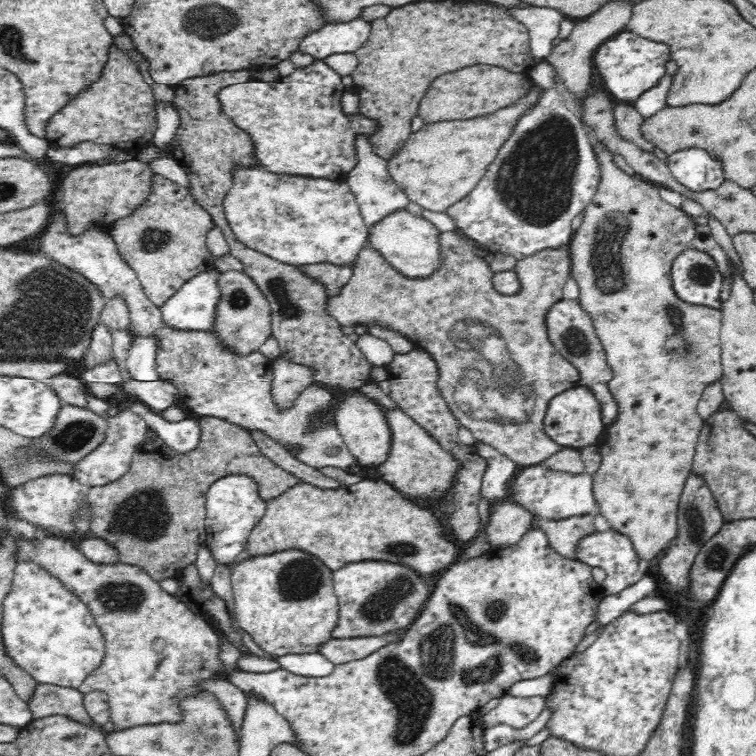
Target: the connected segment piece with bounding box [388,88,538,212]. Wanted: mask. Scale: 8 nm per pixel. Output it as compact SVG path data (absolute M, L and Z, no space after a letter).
M532 88L518 104L498 110L486 118L450 120L426 124L408 136L402 148L388 160L394 182L406 192L416 210L446 212L452 204L466 198L486 174L486 168L498 156L498 150L510 136L516 120L538 102L538 88Z

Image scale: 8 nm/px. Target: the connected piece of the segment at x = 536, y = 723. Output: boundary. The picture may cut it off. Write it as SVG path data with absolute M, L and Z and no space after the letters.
M544 710L536 720L532 720L528 726L524 728L512 728L508 724L492 724L484 730L484 746L486 746L486 752L492 752L492 750L498 750L506 744L512 744L512 742L526 742L528 738L536 736L538 732L544 730L544 722L548 722L552 716L550 710Z

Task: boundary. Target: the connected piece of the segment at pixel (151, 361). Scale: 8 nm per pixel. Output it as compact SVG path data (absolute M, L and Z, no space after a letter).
M134 338L130 346L128 356L128 372L138 382L156 382L162 380L160 374L156 374L156 340L146 338Z

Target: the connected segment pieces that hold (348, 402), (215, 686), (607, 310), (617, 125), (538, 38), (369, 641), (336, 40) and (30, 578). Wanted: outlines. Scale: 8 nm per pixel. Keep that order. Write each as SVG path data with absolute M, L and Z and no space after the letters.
M356 394L356 396L348 396L340 410L336 412L336 430L342 434L344 442L348 444L350 454L364 466L364 468L378 468L380 464L384 464L390 458L390 450L392 450L392 428L386 420L384 408L366 398L364 394Z
M208 678L208 680L198 682L198 686L202 690L208 690L210 694L214 694L220 700L220 704L224 706L234 730L240 732L244 710L246 710L246 696L244 696L244 692L238 686L234 686L228 678L226 680L222 680L222 678Z
M588 128L588 134L590 134L592 148L594 148L594 154L596 154L598 166L600 166L600 184L598 184L598 192L596 192L592 204L584 212L584 220L582 220L580 228L576 230L576 234L574 234L572 242L570 242L570 260L572 260L572 272L570 274L578 282L578 288L580 288L578 302L588 312L590 320L594 322L594 328L596 328L598 338L602 340L608 364L614 370L614 380L610 382L610 392L614 394L614 400L618 402L618 408L620 408L618 420L602 432L602 436L600 436L600 440L596 444L600 448L600 454L602 454L602 464L600 464L598 472L592 474L594 498L596 498L596 504L600 506L600 514L610 522L612 530L618 530L618 532L630 536L638 558L646 564L652 558L656 558L662 550L666 552L666 548L670 546L670 542L676 538L676 532L678 532L678 522L676 520L678 520L680 494L682 494L682 488L684 488L684 484L686 484L686 480L688 480L688 476L692 472L698 440L700 440L702 428L706 424L706 420L702 420L700 414L698 414L698 402L702 400L702 394L706 392L706 388L710 384L722 382L722 376L724 376L724 370L722 370L724 368L724 364L722 364L722 318L724 318L724 314L722 314L722 308L688 304L688 302L680 300L678 294L674 292L674 286L672 286L672 264L674 264L674 260L686 248L690 248L690 242L692 242L692 238L696 234L696 226L708 226L708 216L690 216L682 208L666 204L660 198L662 186L658 186L654 182L648 182L648 180L644 180L644 178L640 178L640 176L636 176L632 172L622 170L620 164L616 162L616 154L612 154L606 148L606 144L602 144L602 140L596 140L592 136L590 128Z
M618 104L614 106L614 130L618 136L622 136L626 142L634 142L638 144L642 150L652 152L654 144L648 142L642 134L642 122L644 118L636 112L634 106L626 106L626 104Z
M516 6L510 10L510 14L528 28L532 56L538 62L546 60L554 48L552 40L558 38L566 16L556 8L536 8L536 6L530 6L530 8Z
M400 630L400 632L388 632L382 636L368 636L368 638L330 638L326 640L326 644L320 644L316 650L322 656L326 656L332 664L340 666L350 660L360 660L374 654L374 650L398 640L402 634L404 632Z
M362 18L344 24L324 24L322 28L308 32L300 40L298 50L314 58L328 58L332 54L356 52L370 38L370 34L372 34L372 22Z
M20 562L12 590L4 600L2 638L10 658L38 684L80 688L104 658L104 636L88 606L64 590L64 584L36 562Z

